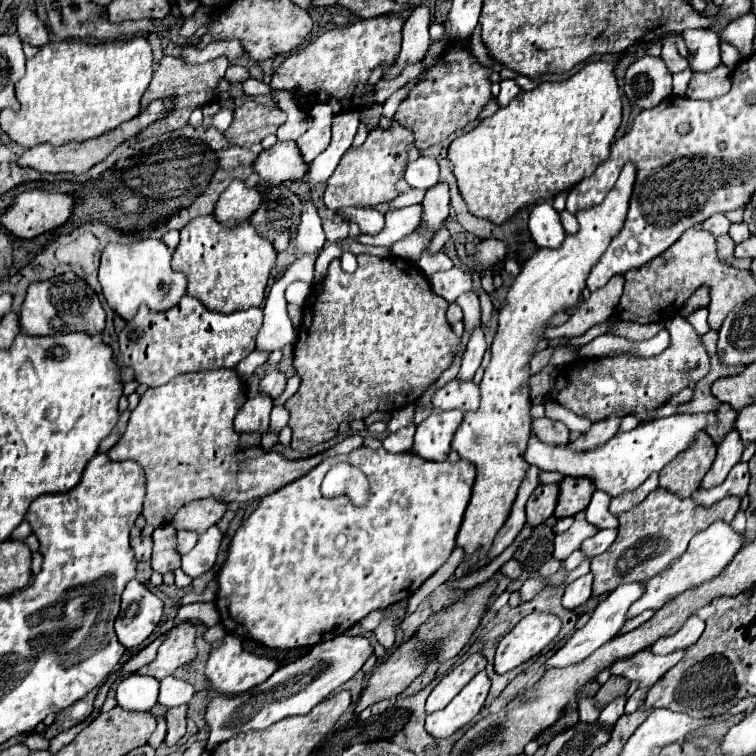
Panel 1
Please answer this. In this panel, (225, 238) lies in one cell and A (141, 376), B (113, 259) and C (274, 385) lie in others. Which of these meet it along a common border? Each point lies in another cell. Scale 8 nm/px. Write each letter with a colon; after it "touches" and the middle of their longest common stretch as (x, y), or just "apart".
A: touches (216, 310)
B: touches (179, 270)
C: apart

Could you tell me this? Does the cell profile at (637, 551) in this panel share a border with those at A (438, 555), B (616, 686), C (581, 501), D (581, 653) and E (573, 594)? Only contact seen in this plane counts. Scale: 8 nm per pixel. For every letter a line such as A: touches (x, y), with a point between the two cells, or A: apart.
A: apart
B: apart
C: apart
D: touches (626, 582)
E: touches (592, 582)

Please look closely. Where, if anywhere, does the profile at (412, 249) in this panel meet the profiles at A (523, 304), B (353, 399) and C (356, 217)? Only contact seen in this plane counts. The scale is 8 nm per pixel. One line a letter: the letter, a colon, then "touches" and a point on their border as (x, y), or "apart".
A: apart
B: touches (404, 258)
C: apart

